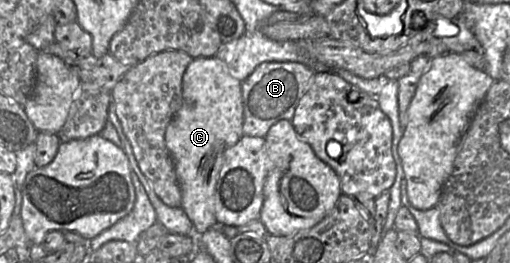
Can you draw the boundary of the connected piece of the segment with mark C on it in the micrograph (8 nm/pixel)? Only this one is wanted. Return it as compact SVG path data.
M216 56L193 58L182 78L182 105L166 128L165 144L180 186L181 208L194 225L197 236L217 224L214 200L223 153L244 136L241 84L231 75L227 64Z

